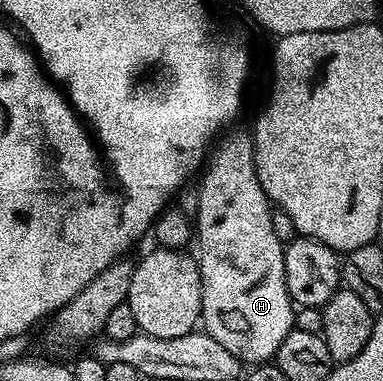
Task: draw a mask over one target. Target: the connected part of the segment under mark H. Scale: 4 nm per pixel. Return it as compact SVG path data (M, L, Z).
M251 137L236 138L228 142L216 155L211 155L204 179L200 182L200 199L196 202L197 220L194 220L194 238L200 241L200 287L202 288L203 329L226 352L244 364L264 364L275 359L282 340L294 329L294 303L288 295L284 279L285 243L274 236L273 205L262 184L258 184L256 165L252 159L254 143Z

